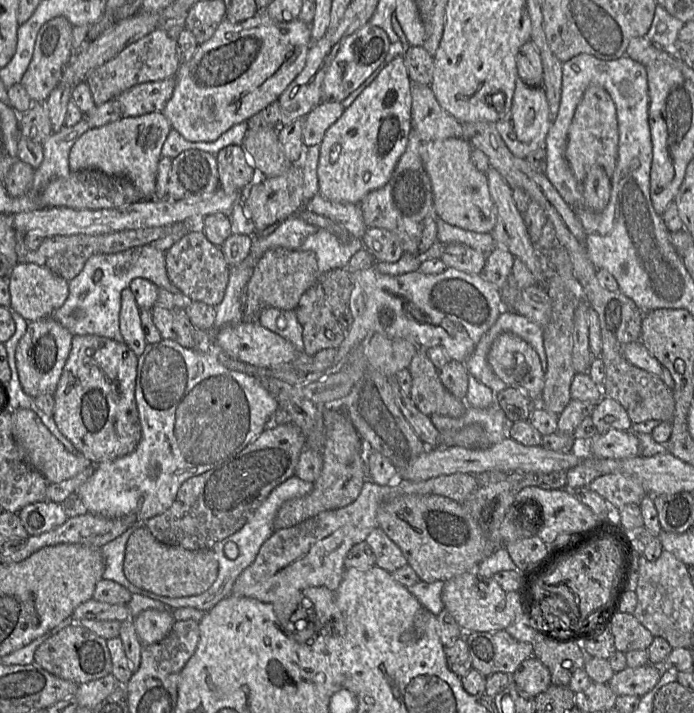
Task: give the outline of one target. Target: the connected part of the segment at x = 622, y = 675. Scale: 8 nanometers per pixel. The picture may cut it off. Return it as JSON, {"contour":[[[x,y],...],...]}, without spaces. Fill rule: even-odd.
{"contour":[[[647,664],[637,668],[629,668],[616,672],[607,685],[617,696],[638,696],[650,692],[658,684],[662,676],[661,666]]]}

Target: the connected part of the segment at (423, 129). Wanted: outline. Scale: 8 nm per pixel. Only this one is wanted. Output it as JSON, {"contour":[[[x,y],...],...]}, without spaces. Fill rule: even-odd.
{"contour":[[[412,84],[411,121],[422,143],[464,138],[463,124],[439,105],[430,86]]]}

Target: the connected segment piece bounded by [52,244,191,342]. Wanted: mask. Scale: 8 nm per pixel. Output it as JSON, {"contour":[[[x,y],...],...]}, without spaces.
{"contour":[[[151,244],[130,248],[113,254],[95,254],[85,263],[82,271],[69,281],[69,294],[65,303],[52,317],[75,335],[97,335],[123,342],[119,329],[121,294],[131,281],[147,279],[159,288],[173,294],[176,307],[186,308],[191,302],[170,281],[165,263],[165,253]]]}

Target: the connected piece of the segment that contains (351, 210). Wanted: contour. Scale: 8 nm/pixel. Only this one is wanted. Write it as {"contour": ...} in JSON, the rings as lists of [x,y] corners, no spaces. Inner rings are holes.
{"contour":[[[318,193],[305,201],[304,209],[338,223],[359,239],[367,229],[358,204],[331,201]]]}

